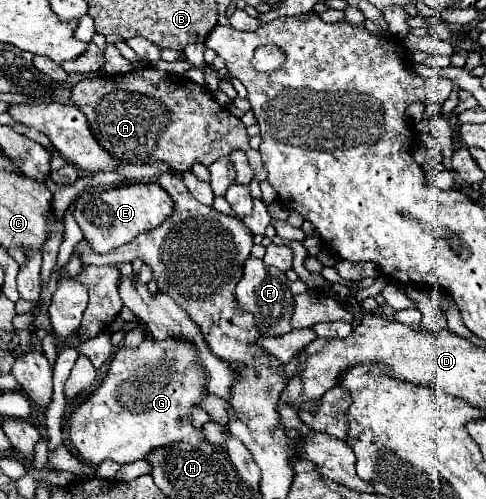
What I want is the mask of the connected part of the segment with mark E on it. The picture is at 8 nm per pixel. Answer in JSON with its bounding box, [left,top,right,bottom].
[74,184,174,254]

